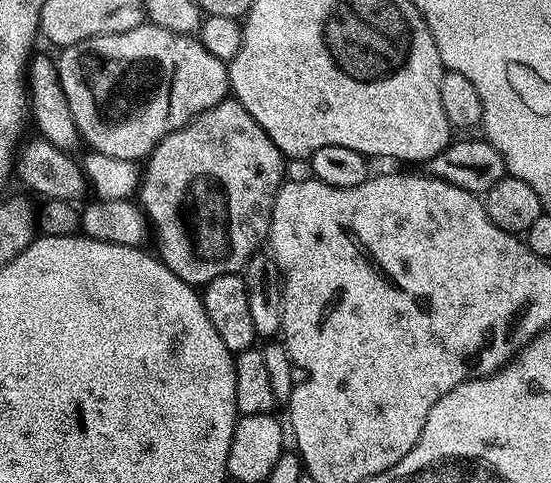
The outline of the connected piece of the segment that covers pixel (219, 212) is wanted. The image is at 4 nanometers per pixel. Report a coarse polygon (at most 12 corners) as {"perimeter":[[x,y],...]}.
{"perimeter":[[236,99],[145,158],[157,256],[205,287],[270,236],[282,152]]}

